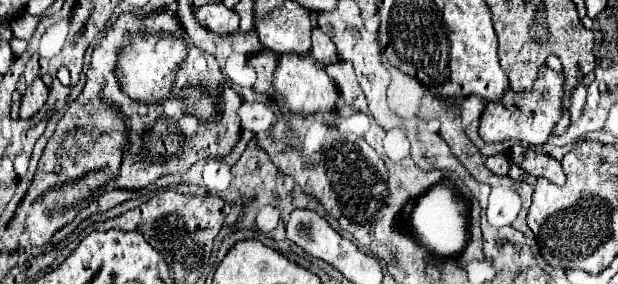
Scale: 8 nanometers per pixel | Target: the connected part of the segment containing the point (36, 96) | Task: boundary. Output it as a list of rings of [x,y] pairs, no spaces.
[[[37,78],[25,92],[23,100],[21,100],[21,118],[23,120],[29,120],[33,114],[41,112],[45,102],[47,102],[47,94],[49,94],[49,88],[43,84],[41,78]]]

